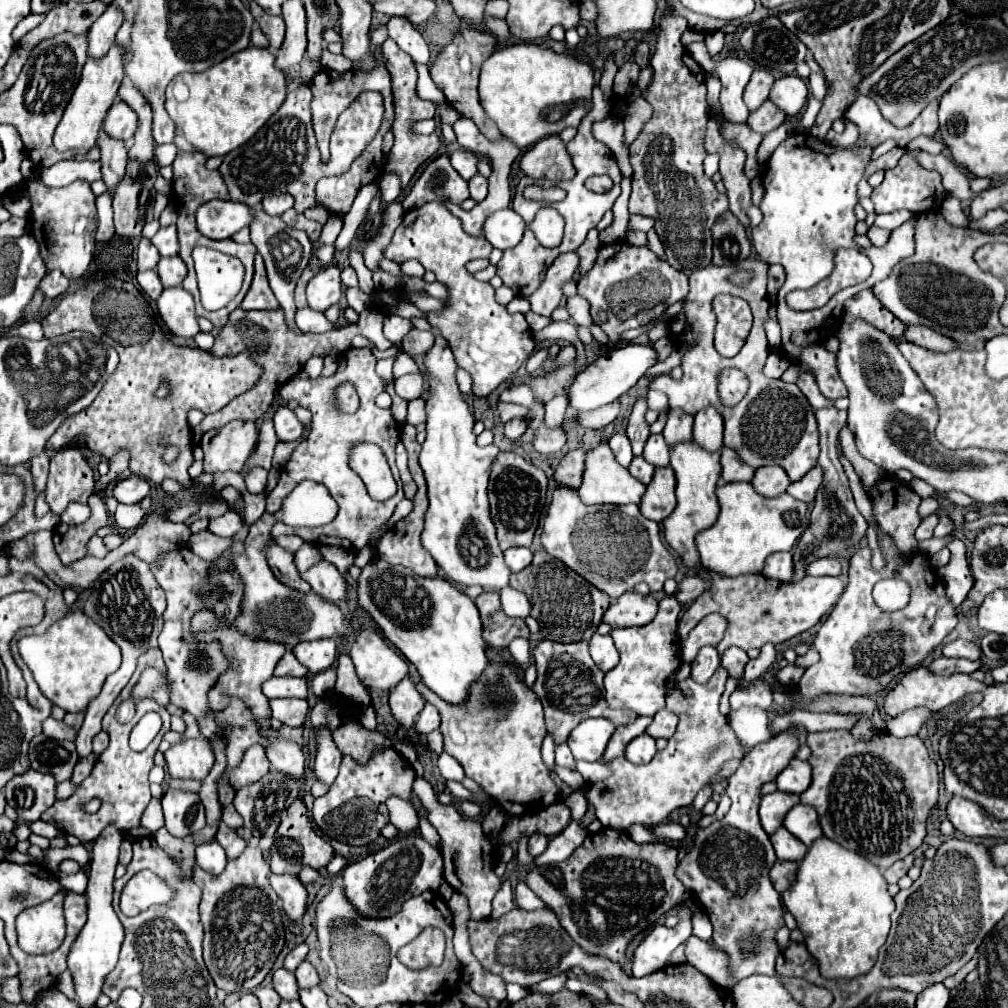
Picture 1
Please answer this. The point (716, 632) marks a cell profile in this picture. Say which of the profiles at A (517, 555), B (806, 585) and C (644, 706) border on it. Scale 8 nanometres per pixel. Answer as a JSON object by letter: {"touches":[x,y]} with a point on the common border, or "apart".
{"A":"apart","B":{"touches":[705,616]},"C":{"touches":[680,650]}}

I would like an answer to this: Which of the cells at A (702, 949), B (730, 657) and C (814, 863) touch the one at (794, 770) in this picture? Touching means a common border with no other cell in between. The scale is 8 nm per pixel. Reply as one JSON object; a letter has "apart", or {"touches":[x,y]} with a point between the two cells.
{"A":"apart","B":"apart","C":"apart"}

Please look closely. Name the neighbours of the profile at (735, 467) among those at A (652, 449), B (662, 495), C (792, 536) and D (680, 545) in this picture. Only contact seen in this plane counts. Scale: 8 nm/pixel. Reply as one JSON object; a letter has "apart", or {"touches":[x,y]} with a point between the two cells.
{"A":"apart","B":"apart","C":{"touches":[735,481]},"D":{"touches":[720,465]}}

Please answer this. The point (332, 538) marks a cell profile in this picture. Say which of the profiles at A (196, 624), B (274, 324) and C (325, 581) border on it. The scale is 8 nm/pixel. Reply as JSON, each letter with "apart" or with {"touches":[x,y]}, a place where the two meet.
{"A":{"touches":[271,531]},"B":{"touches":[284,384]},"C":"apart"}

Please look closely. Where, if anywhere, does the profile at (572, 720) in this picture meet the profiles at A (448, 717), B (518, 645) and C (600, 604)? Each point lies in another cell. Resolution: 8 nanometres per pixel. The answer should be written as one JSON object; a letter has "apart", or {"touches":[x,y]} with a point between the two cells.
{"A":{"touches":[542,708]},"B":{"touches":[530,653]},"C":{"touches":[563,642]}}

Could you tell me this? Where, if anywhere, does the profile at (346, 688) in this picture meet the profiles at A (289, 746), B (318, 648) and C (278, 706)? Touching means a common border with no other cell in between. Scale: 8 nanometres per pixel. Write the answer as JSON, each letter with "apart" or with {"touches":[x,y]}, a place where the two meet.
{"A":"apart","B":{"touches":[337,657]},"C":"apart"}

